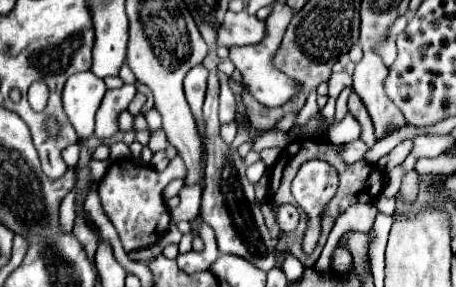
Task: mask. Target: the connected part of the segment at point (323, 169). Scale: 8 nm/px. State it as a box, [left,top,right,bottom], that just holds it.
[291,160,339,254]

